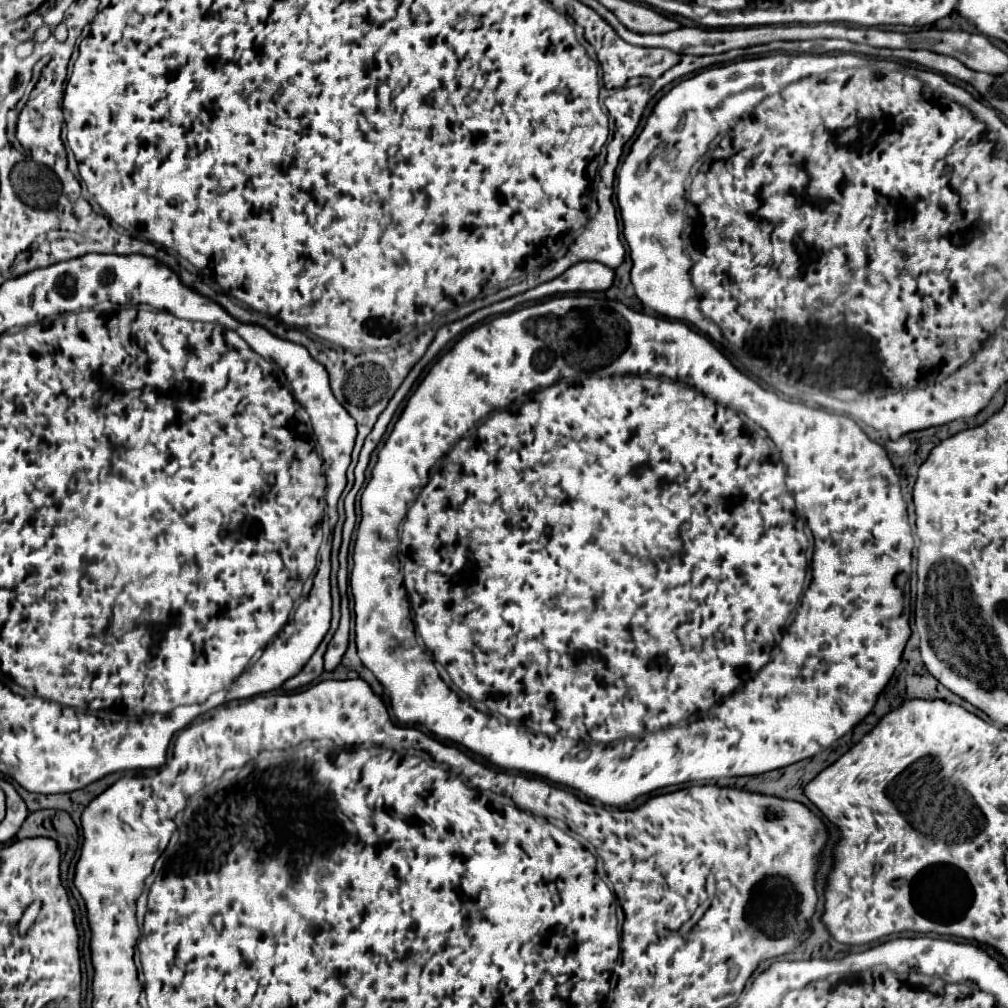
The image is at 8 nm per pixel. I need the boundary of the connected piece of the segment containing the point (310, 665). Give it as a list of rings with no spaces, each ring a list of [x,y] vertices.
[[[327,638],[319,644],[317,652],[311,656],[311,660],[305,664],[305,668],[303,668],[297,676],[289,678],[281,688],[283,688],[283,690],[297,690],[297,688],[307,686],[307,684],[311,684],[313,680],[317,680],[319,674],[323,672],[323,654],[325,654],[325,648],[327,648]]]

